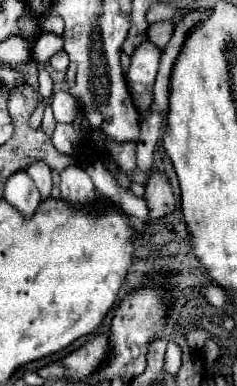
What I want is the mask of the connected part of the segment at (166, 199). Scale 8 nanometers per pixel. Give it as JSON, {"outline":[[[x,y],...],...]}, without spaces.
{"outline":[[[156,171],[150,177],[150,181],[146,183],[144,201],[148,205],[148,219],[150,221],[162,219],[162,217],[170,215],[176,209],[176,199],[174,199],[172,187],[166,181],[166,177],[162,177],[160,171]]]}

